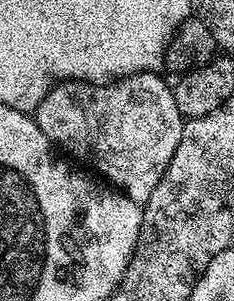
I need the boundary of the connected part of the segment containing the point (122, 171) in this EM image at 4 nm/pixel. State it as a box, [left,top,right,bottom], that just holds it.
[35,71,186,203]

